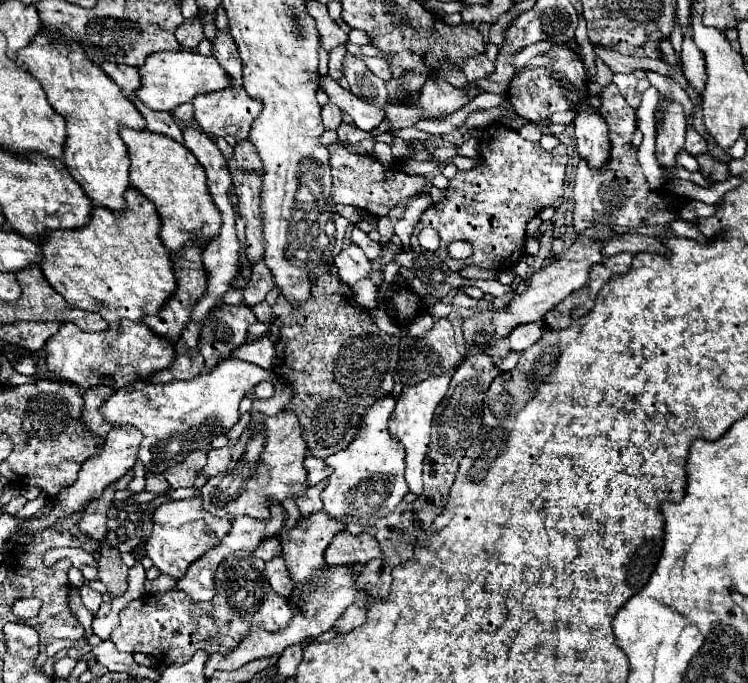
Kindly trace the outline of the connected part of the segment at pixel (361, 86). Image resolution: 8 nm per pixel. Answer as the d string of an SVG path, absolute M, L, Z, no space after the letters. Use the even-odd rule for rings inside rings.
M345 53L345 57L343 57L343 75L351 85L351 93L355 93L357 97L361 97L363 101L367 101L371 105L379 105L379 107L387 105L385 81L375 77L367 69L363 59L359 59L351 53Z

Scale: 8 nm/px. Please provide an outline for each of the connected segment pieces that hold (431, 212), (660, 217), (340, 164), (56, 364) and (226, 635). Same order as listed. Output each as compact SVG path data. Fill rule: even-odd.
M491 123L489 127L483 129L483 135L479 137L479 153L481 153L481 163L475 165L469 171L457 171L453 179L449 179L449 187L445 189L445 199L431 205L419 219L419 223L413 229L411 235L411 247L413 251L419 251L419 241L417 235L423 227L433 227L439 237L441 245L435 251L451 271L459 271L461 263L465 265L475 265L483 269L493 269L493 271L505 271L511 269L513 265L519 263L519 259L525 255L525 227L527 223L545 207L561 207L563 203L563 179L565 179L565 167L567 167L567 147L557 145L551 151L545 151L539 147L539 143L525 141L515 129L503 125L503 123ZM453 241L467 241L473 247L473 255L465 261L455 261L447 255L445 247Z
M609 83L599 93L599 113L603 115L609 137L611 137L611 153L609 161L603 169L593 169L587 161L579 161L575 175L575 231L583 233L593 223L603 221L603 225L613 227L619 233L643 233L657 237L663 231L663 225L669 225L679 219L679 209L685 205L675 193L667 187L661 187L659 193L653 191L639 167L637 151L631 147L631 137L637 129L635 125L635 109L629 107L625 97L619 93L615 83Z
M333 143L327 147L329 151L329 165L331 165L331 177L333 177L333 191L331 199L335 203L353 205L365 213L376 216L386 216L389 209L393 209L403 199L417 197L425 187L425 179L419 175L405 175L399 167L399 163L391 167L383 167L373 155L359 155L349 153L341 143Z
M119 321L117 329L101 333L85 333L75 323L63 323L61 329L47 341L45 351L49 371L81 389L103 383L121 389L123 385L139 379L141 373L167 369L175 361L173 343L153 333L143 321Z
M237 551L227 555L215 571L215 587L217 595L211 601L199 603L193 603L187 593L177 587L163 593L145 593L143 597L131 601L129 607L119 613L121 623L113 629L109 641L113 641L117 651L123 653L145 653L155 657L159 663L187 663L197 649L207 649L207 653L229 653L239 643L239 637L247 633L247 629L261 627L267 631L279 631L293 617L289 601L283 595L275 593L267 583L265 563L257 559L251 551Z

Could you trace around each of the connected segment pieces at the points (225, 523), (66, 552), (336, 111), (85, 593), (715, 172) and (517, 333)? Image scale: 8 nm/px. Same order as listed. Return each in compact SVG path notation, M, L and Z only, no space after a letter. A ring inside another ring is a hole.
M201 497L177 499L163 503L153 513L153 533L147 541L147 557L155 563L161 573L175 579L183 577L191 563L201 559L209 549L213 549L231 529L231 519L215 517L203 509Z
M53 549L53 551L47 551L45 557L55 557L57 561L63 559L63 557L69 557L71 563L73 563L77 569L81 569L83 565L93 565L93 567L97 567L97 561L93 559L93 555L87 553L87 551L83 551L83 549Z
M327 101L325 105L323 105L323 111L321 111L321 117L323 117L323 125L325 125L325 129L337 129L339 125L341 125L341 109L335 105L335 103L331 103L331 101Z
M83 585L83 587L79 589L79 593L81 593L81 599L83 599L85 607L95 615L97 609L99 609L99 605L101 605L101 593L95 591L95 589L89 587L89 585Z
M701 153L695 159L699 161L699 173L705 177L707 183L715 185L715 183L721 183L731 177L729 167L725 163L719 163L717 159L713 159L711 153Z
M539 322L528 323L524 326L516 327L509 336L511 351L522 352L533 343L536 343L543 333L543 327Z

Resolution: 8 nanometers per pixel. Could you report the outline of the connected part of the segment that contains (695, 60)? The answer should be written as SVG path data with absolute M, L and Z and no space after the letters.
M691 25L687 31L687 37L683 39L683 57L681 57L681 69L689 81L689 85L703 95L703 81L705 81L705 65L703 65L703 53L695 47L691 41Z

